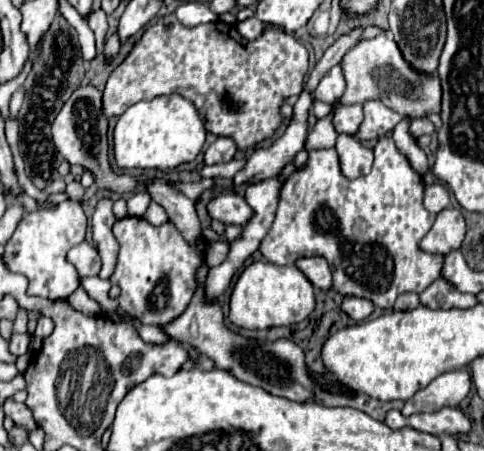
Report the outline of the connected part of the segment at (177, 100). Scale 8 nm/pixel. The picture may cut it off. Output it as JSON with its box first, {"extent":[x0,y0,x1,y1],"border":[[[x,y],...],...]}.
{"extent":[113,94,205,170],"border":[[[171,94],[171,96],[157,96],[153,100],[141,100],[133,104],[125,114],[119,116],[115,130],[113,130],[113,156],[119,168],[123,170],[171,170],[179,164],[195,160],[195,156],[201,152],[205,142],[205,126],[203,120],[197,114],[197,108],[183,96]]]}

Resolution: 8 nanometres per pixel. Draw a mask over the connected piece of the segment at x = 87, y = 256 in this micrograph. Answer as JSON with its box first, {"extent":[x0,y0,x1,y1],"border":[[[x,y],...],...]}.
{"extent":[67,242,101,276],"border":[[[81,242],[77,246],[73,246],[67,252],[67,260],[77,268],[77,274],[83,276],[97,276],[101,270],[101,258],[99,252],[93,244],[89,242]]]}

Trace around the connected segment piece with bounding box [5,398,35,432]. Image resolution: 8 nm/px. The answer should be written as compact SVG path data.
M11 398L5 402L5 416L13 418L13 422L17 426L23 426L27 432L33 432L35 430L35 420L33 420L33 414L31 410L25 406L25 404L17 404L13 402Z

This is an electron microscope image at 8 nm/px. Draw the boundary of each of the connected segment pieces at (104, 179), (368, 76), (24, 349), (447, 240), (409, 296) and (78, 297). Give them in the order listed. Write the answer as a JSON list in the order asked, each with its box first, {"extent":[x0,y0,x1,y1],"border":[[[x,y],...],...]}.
[{"extent":[51,86,137,202],"border":[[[79,86],[71,98],[65,102],[65,106],[61,108],[61,112],[57,114],[53,126],[51,126],[51,136],[53,136],[53,144],[57,148],[57,152],[69,162],[69,164],[79,164],[83,168],[89,168],[97,174],[97,180],[91,188],[87,188],[83,202],[89,202],[89,198],[95,194],[97,188],[109,188],[113,192],[125,194],[129,190],[133,190],[133,186],[137,184],[135,176],[129,174],[113,174],[109,160],[107,160],[107,118],[101,112],[101,92],[95,86]]]},{"extent":[339,34,441,118],"border":[[[379,34],[371,40],[363,40],[353,46],[341,62],[347,90],[339,102],[353,104],[353,102],[367,102],[367,100],[381,100],[385,106],[399,112],[403,118],[423,118],[431,112],[441,112],[441,84],[439,76],[425,76],[415,68],[405,64],[401,50],[397,48],[395,40],[389,34]]]},{"extent":[9,334,31,356],"border":[[[13,334],[11,342],[9,342],[9,350],[15,356],[23,356],[29,352],[29,342],[31,342],[31,334]]]},{"extent":[419,208,465,256],"border":[[[445,208],[437,214],[433,228],[423,236],[419,248],[429,254],[447,256],[449,252],[461,248],[465,238],[465,220],[459,210]]]},{"extent":[395,292,421,310],"border":[[[407,292],[407,294],[401,294],[395,302],[395,310],[413,310],[417,308],[421,302],[419,302],[419,294],[415,292]]]},{"extent":[67,288,99,316],"border":[[[77,288],[75,292],[77,292],[77,294],[71,294],[71,296],[67,298],[67,302],[69,302],[73,308],[77,308],[79,312],[87,314],[87,316],[97,316],[97,314],[99,314],[99,304],[97,304],[93,298],[89,298],[87,294],[81,294],[83,288]]]}]

